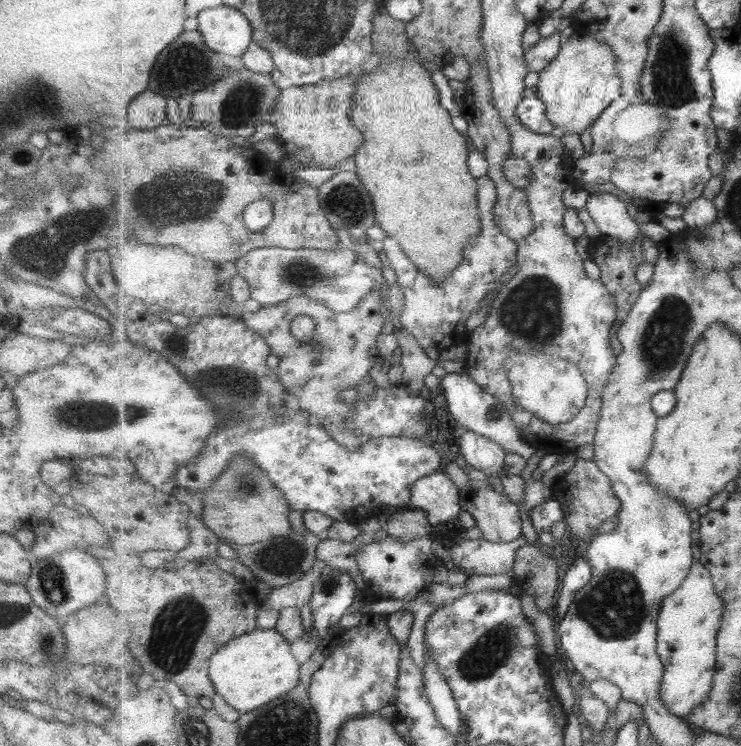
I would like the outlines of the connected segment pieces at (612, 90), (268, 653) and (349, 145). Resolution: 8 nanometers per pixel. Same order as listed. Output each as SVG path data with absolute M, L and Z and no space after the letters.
M575 32L572 37L563 38L561 47L557 58L539 73L536 92L547 107L547 116L555 126L555 133L559 136L569 133L581 134L589 126L592 127L593 123L605 112L605 109L609 108L611 103L622 95L621 75L617 71L617 55L609 47L609 44L599 41L595 35L581 32Z
M259 628L243 634L239 638L229 641L216 652L211 659L209 669L212 681L216 685L217 693L241 714L251 712L277 700L279 697L292 691L300 683L300 666L302 662L294 655L292 644L276 628L261 630Z
M347 74L339 80L325 80L313 85L295 86L291 85L282 90L279 103L275 111L271 114L269 122L273 124L279 132L278 143L285 148L288 160L295 157L299 162L303 162L304 167L317 168L338 168L347 158L356 156L359 147L365 142L365 134L353 124L352 112L355 107L357 94L357 79L361 79L363 74Z

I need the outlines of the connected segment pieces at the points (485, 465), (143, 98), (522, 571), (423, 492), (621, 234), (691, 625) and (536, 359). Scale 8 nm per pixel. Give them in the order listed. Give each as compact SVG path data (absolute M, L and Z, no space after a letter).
M464 430L458 444L469 465L491 475L501 477L505 471L506 450L489 437L471 430Z
M153 90L138 94L129 108L129 124L133 128L151 130L161 126L165 120L167 120L167 100L165 96Z
M525 545L517 551L511 572L513 582L532 596L539 611L545 613L557 602L559 590L559 564L539 547Z
M440 471L417 480L409 506L425 512L430 525L437 526L459 516L460 494L453 479Z
M591 193L587 200L588 210L601 235L620 241L621 245L631 247L640 235L634 217L627 212L627 203L619 196L610 193Z
M700 561L693 563L692 571L689 573L681 587L677 588L671 596L668 596L661 607L659 618L659 644L657 652L660 653L661 660L664 661L665 676L661 683L661 700L665 702L669 710L677 717L686 719L695 707L705 703L713 691L716 678L718 640L721 625L725 616L725 600L716 591L716 585L712 573Z
M513 353L505 363L517 404L549 424L568 423L576 418L588 403L588 382L580 368L557 355Z

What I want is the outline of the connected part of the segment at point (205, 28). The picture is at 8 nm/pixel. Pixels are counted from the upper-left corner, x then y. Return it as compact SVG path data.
M229 5L207 8L197 16L199 32L215 53L243 56L253 41L253 27L244 12Z

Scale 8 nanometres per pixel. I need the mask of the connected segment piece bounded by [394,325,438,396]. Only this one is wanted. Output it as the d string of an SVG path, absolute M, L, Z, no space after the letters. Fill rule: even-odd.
M400 325L394 327L394 332L402 350L401 362L405 372L402 385L411 394L429 396L430 393L425 387L425 378L433 372L438 361L425 354L423 346L417 342L413 334L409 334L407 328Z

